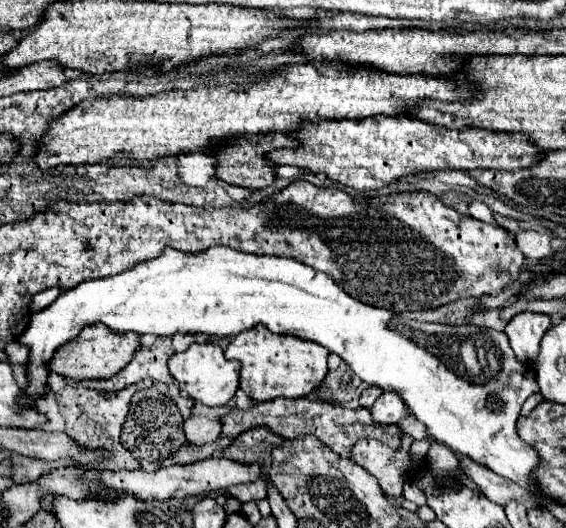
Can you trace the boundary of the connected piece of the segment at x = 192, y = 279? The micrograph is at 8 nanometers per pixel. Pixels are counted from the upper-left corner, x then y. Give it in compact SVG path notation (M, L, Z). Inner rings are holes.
M212 246L210 250L206 252L198 252L198 254L186 254L186 252L178 252L178 250L172 250L172 248L166 248L166 252L160 256L160 258L154 258L150 262L142 262L138 264L136 268L132 270L126 270L126 272L120 272L116 276L106 276L106 278L96 278L96 280L86 280L86 282L80 282L78 286L66 290L64 294L60 294L48 308L36 312L30 316L30 324L28 328L24 330L24 334L18 338L18 344L22 346L28 346L30 354L28 354L28 364L26 364L26 378L28 378L28 386L24 388L24 392L16 398L18 400L18 406L28 406L28 408L34 408L34 402L42 396L46 396L48 392L48 364L54 356L54 352L58 348L62 348L64 344L68 344L70 340L74 340L80 330L84 326L90 326L90 324L106 324L108 328L116 330L116 332L138 332L138 334L152 334L152 336L174 336L174 334L198 334L198 332L204 332L204 334L218 334L218 336L236 336L244 330L250 330L254 328L256 324L264 324L270 332L276 332L276 334L290 334L290 336L296 336L296 338L302 338L302 340L310 340L310 342L318 342L322 344L328 352L334 352L338 354L364 382L368 384L374 384L374 386L380 386L384 392L396 392L404 404L410 408L410 412L422 422L426 424L428 428L428 436L432 436L436 442L452 448L454 452L458 454L464 454L468 456L470 460L474 460L476 464L480 466L486 466L488 470L496 472L498 476L502 478L508 478L512 482L516 482L518 486L522 486L524 490L530 492L530 496L540 504L548 504L550 498L546 498L540 488L538 488L538 482L534 480L534 472L538 470L540 466L540 456L538 452L528 446L518 434L516 434L516 420L520 416L520 408L524 404L524 400L538 392L538 386L536 386L536 380L534 380L534 370L530 366L520 366L520 362L514 358L514 352L510 350L510 344L508 344L508 338L504 332L498 332L498 330L490 330L490 328L480 328L480 326L474 326L474 324L468 324L468 326L448 326L448 324L428 324L428 322L416 322L416 320L410 320L402 314L396 314L396 312L390 312L390 310L384 310L384 308L374 308L374 306L368 306L368 304L362 304L354 298L350 298L344 290L340 290L334 280L324 274L324 272L318 272L294 258L280 258L280 256L254 256L254 254L244 254L244 252L238 252L238 250L232 250L228 246Z

